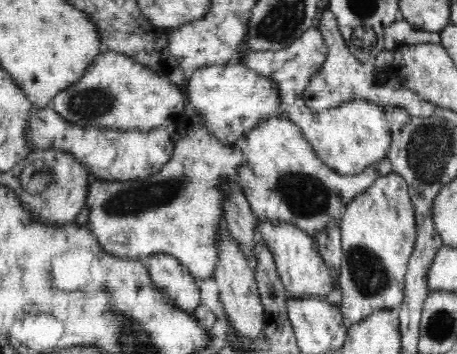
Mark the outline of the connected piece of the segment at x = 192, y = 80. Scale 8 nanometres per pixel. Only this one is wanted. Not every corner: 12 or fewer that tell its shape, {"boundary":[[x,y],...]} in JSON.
{"boundary":[[240,61],[194,69],[187,102],[223,144],[287,118],[277,84]]}

